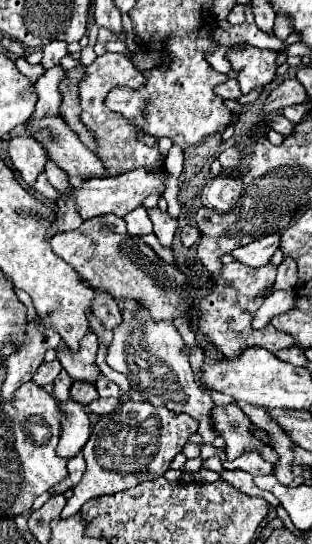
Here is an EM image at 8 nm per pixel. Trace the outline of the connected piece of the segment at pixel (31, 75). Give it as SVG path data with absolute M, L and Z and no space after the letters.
M18 58L16 60L16 68L34 84L34 80L38 80L38 76L42 76L42 72L44 72L44 68L40 66L40 64L36 64L36 66L32 66L32 64L28 64L24 58Z

